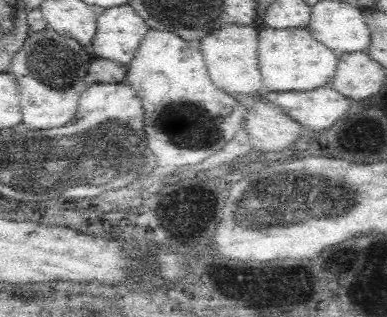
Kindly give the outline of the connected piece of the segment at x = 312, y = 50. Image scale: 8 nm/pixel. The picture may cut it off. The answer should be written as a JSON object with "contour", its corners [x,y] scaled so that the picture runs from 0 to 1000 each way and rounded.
{"contour":[[[791,85],[682,88],[667,104],[664,174],[677,271],[687,293],[791,290],[850,262],[868,227],[868,164],[822,132]]]}

